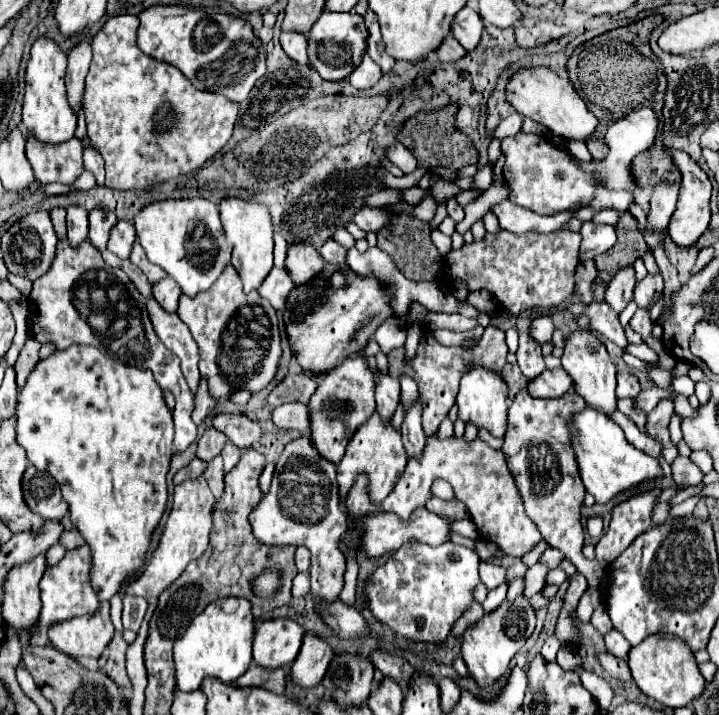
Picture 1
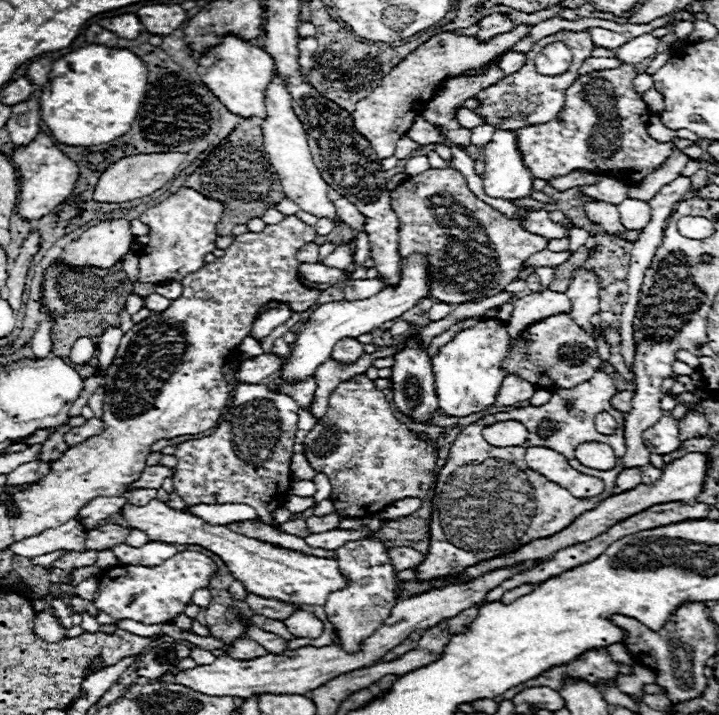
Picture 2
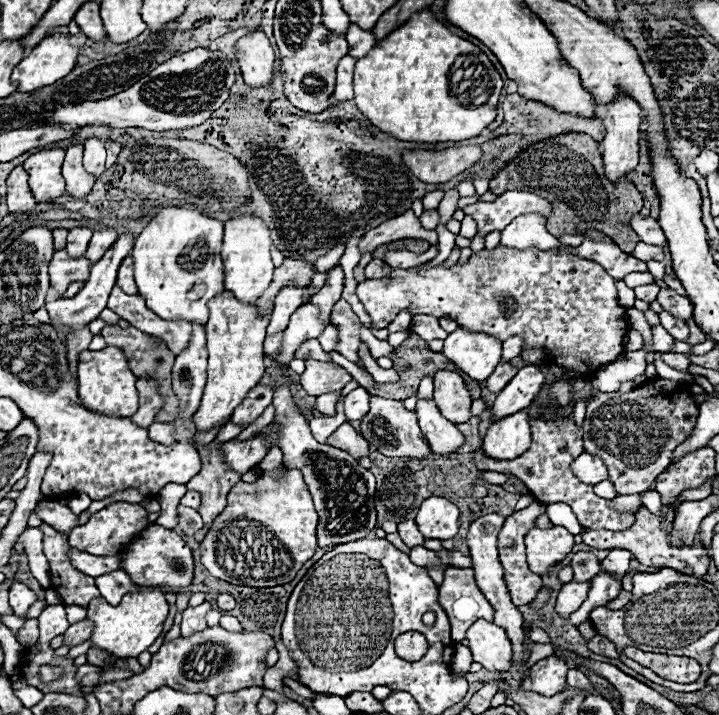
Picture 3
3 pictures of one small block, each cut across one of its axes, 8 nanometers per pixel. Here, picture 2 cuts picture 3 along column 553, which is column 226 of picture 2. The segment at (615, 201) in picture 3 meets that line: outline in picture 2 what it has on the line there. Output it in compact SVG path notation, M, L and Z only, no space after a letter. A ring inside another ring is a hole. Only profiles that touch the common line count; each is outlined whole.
M250 118L240 120L234 132L208 154L204 164L192 176L186 178L184 186L224 202L226 212L218 224L220 236L230 234L236 224L248 224L252 218L262 218L268 208L274 208L284 198L280 180L274 174L270 158L262 146L262 130Z

